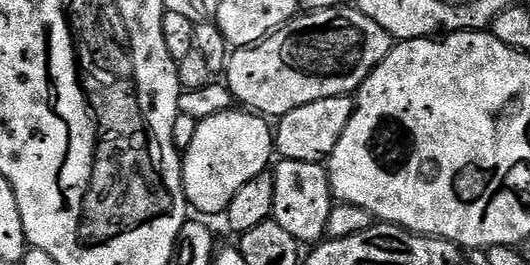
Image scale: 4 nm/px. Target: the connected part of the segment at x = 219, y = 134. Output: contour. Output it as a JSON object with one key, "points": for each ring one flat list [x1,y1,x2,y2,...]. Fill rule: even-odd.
{"points":[[232,108,199,123,193,144,182,155,183,191,187,205,199,214,226,215,229,200,253,176,273,162,273,126,266,117,243,108],[272,154,272,158,271,158]]}

